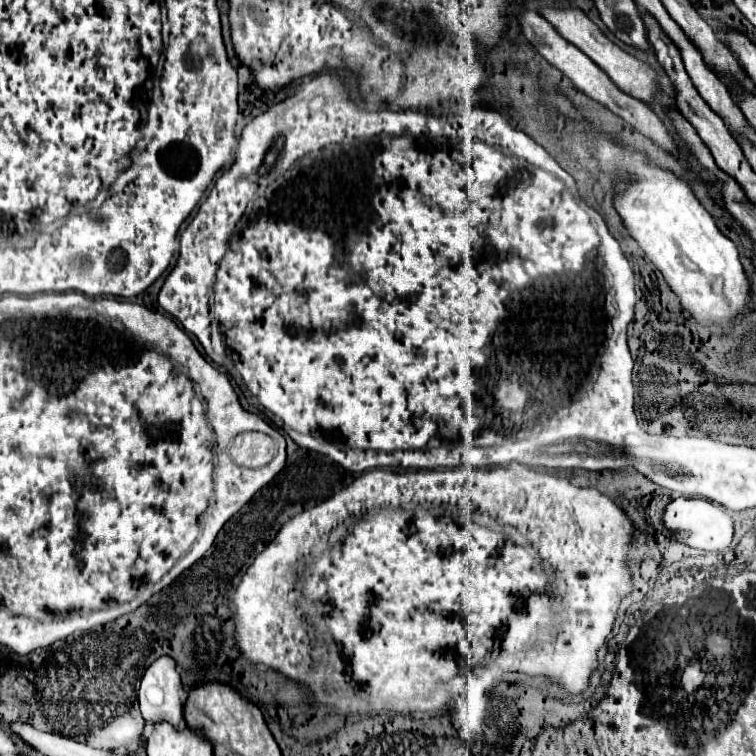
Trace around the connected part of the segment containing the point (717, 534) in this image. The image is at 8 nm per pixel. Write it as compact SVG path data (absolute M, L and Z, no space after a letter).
M675 498L663 510L663 526L671 530L671 536L681 544L705 552L715 552L727 548L733 538L733 518L721 510L717 504L701 498Z

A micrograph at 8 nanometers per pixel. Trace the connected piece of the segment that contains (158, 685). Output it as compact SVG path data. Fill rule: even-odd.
M159 656L145 670L139 688L141 714L147 722L171 722L181 728L183 720L183 696L181 678L171 656Z

